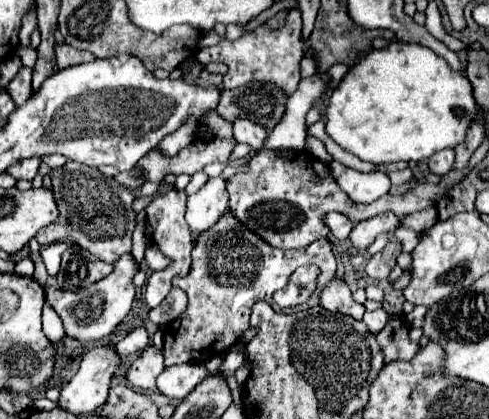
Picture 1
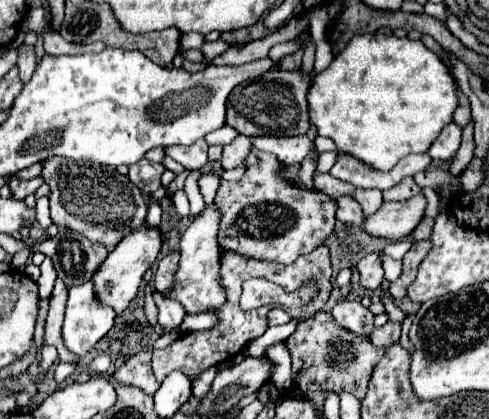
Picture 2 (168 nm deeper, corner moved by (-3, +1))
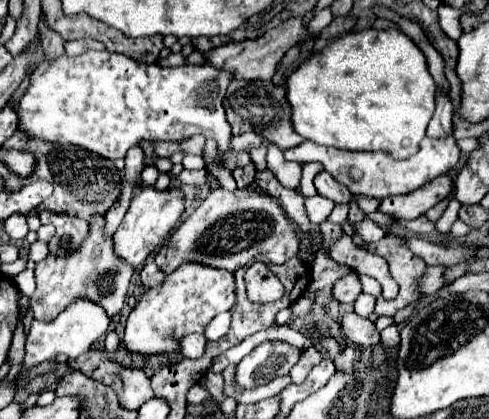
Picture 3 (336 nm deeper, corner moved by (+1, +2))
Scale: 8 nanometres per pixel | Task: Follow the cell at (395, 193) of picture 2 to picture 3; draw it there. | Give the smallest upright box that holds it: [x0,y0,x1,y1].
[351,195,379,215]

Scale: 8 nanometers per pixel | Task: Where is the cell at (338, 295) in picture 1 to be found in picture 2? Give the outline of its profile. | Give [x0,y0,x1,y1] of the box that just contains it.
[331,300,373,336]

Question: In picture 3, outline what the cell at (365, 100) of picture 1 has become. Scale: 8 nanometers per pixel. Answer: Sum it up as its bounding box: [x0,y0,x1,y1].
[285,29,435,159]

